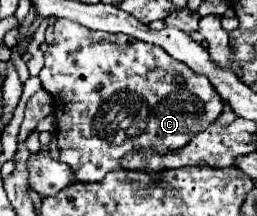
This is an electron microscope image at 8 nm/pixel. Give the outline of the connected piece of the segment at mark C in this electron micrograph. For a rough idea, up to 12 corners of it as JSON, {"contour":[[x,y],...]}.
{"contour":[[54,23],[40,81],[82,183],[224,107],[128,35]]}

